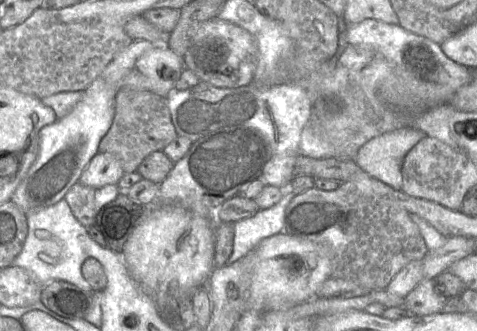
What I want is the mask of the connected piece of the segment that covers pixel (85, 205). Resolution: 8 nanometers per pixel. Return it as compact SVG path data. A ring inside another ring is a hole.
M77 182L64 196L74 218L87 231L95 225L97 211L95 209L96 189Z

